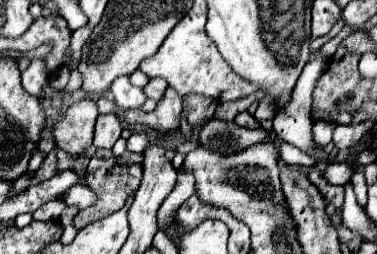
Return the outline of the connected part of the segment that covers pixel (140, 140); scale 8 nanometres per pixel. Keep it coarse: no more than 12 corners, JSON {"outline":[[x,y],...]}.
{"outline":[[133,133],[127,139],[127,151],[143,153],[149,137]]}

